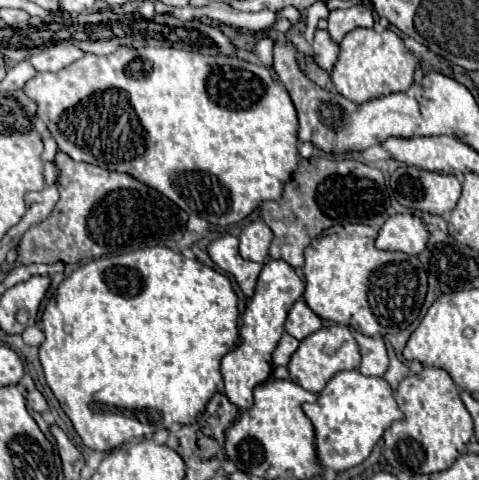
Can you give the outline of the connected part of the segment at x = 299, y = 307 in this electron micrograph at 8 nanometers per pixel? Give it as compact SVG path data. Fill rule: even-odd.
M300 298L294 308L290 310L286 318L286 332L296 336L298 340L304 340L306 336L314 334L316 330L322 328L322 320L308 308L308 304Z

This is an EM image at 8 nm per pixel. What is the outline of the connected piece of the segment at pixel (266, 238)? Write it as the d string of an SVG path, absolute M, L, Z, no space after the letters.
M256 220L248 224L240 234L240 256L252 262L266 262L270 242L272 230L262 220Z

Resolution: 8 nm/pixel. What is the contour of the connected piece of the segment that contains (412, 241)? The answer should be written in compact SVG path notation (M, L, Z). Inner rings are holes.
M396 214L386 220L376 238L380 250L398 250L418 256L428 242L428 230L416 214Z

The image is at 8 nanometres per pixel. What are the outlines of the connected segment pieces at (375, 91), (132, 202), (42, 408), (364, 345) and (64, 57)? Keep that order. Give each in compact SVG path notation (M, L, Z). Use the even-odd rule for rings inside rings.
M356 28L348 32L340 42L340 56L330 72L330 78L344 98L362 104L386 94L408 90L414 80L414 70L416 58L410 54L410 50L404 46L402 38L396 32Z
M64 152L56 154L54 164L60 168L56 180L60 200L46 220L30 226L22 236L18 244L20 264L78 264L86 258L100 258L108 252L124 254L144 246L154 246L160 240L178 242L184 236L188 214L158 190L142 184L130 174L76 162Z
M32 390L32 392L28 392L28 396L26 396L26 402L28 402L28 406L30 406L32 410L36 410L36 412L46 412L46 410L48 410L48 404L46 404L44 396L42 396L38 390Z
M352 330L352 334L362 352L362 364L358 370L366 376L384 376L384 372L388 370L388 352L384 340L380 336L364 336L358 330Z
M56 44L56 46L46 48L40 54L32 56L30 64L38 72L58 72L58 70L66 68L68 64L80 60L82 56L84 56L84 52L80 48L76 48L74 44Z

